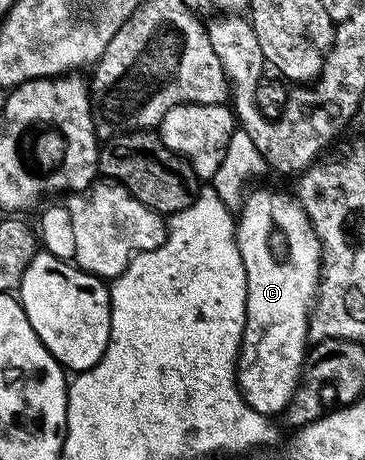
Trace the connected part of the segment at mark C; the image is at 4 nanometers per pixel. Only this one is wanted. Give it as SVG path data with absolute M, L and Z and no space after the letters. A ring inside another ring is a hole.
M258 187L250 192L243 210L238 212L235 225L235 240L241 253L241 261L245 265L247 282L247 320L243 330L243 344L239 350L237 378L239 391L253 410L268 417L279 417L289 405L293 393L299 387L299 378L303 375L303 364L309 350L307 330L311 308L315 305L315 296L319 289L323 250L315 226L309 221L305 209L294 194L287 192L286 195L285 192L274 191L271 187ZM275 227L283 234L283 243L287 246L283 259L279 259L278 253L271 248L271 234Z

